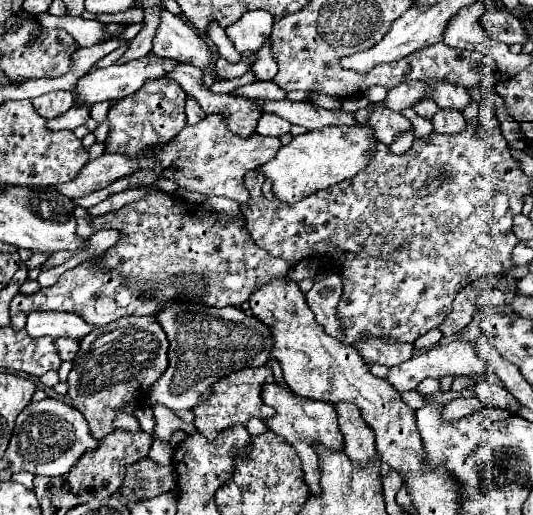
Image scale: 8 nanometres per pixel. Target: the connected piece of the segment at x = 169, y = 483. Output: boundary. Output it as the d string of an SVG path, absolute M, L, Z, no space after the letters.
M145 457L133 467L129 467L129 471L125 473L121 493L127 499L145 499L171 491L175 485L177 479L175 479L175 469L171 465L161 465Z

